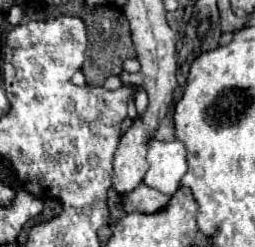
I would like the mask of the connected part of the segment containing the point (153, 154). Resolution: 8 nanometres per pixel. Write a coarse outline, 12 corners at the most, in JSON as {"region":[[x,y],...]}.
{"region":[[148,140],[144,184],[172,196],[186,174],[182,142]]}

